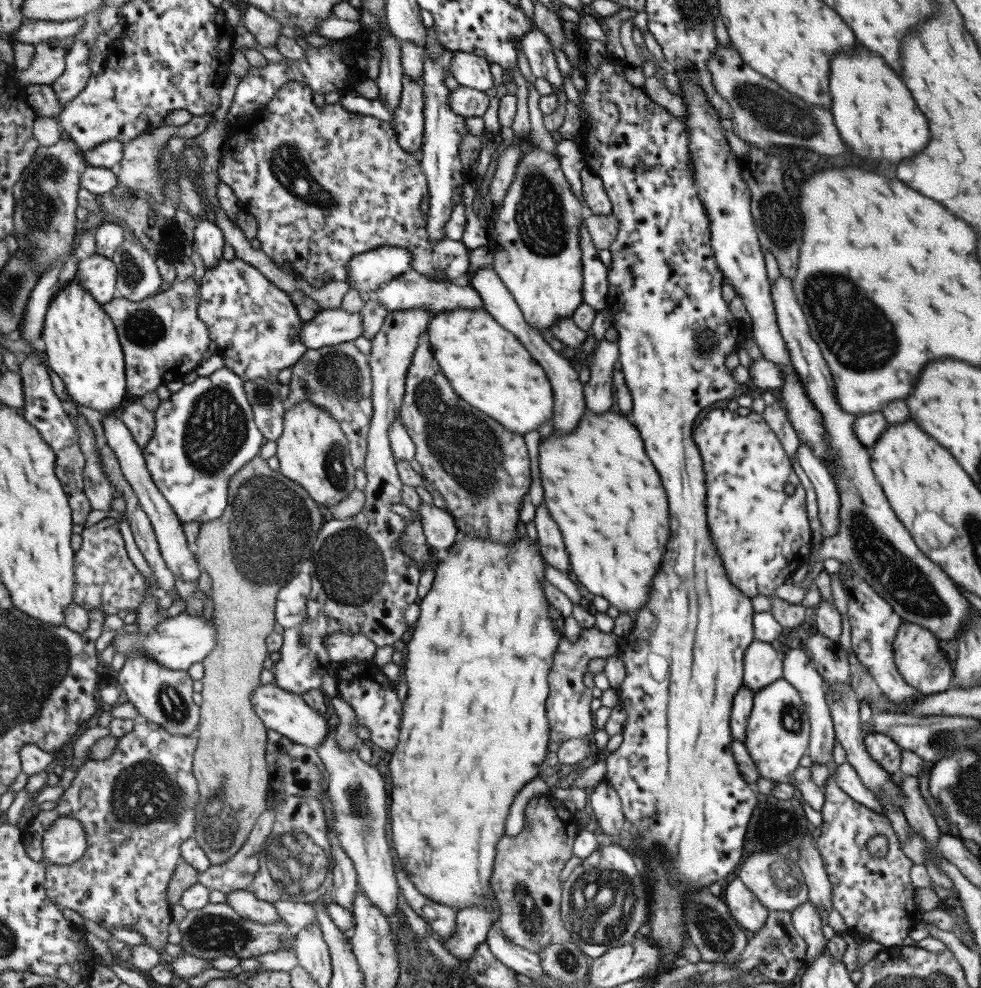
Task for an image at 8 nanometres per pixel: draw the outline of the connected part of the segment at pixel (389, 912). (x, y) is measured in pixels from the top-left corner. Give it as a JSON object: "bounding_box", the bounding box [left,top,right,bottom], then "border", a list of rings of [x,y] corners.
{"bounding_box":[317,726,402,922],"border":[[[336,726],[327,740],[320,744],[317,752],[327,767],[328,795],[334,808],[332,830],[336,832],[340,845],[346,855],[353,860],[358,873],[358,885],[373,905],[383,911],[388,920],[394,922],[399,909],[399,894],[402,895],[401,885],[397,882],[394,854],[392,853],[387,824],[389,823],[389,802],[385,780],[377,767],[363,762],[357,754],[357,748],[342,750],[337,742]]]}

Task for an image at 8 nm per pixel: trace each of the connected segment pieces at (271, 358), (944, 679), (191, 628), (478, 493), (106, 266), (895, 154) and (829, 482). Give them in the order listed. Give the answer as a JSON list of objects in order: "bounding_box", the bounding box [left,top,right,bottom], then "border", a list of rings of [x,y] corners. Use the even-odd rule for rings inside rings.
[{"bounding_box":[199,257,309,381],"border":[[[236,257],[235,260],[222,258],[219,266],[207,268],[201,279],[199,318],[207,323],[212,340],[223,355],[224,366],[244,381],[255,381],[256,378],[274,380],[281,370],[291,368],[309,350],[300,340],[300,330],[304,321],[298,313],[293,299],[287,291],[281,290],[251,263]]]},{"bounding_box":[892,621,953,695],"border":[[[902,621],[899,625],[892,642],[894,666],[899,676],[905,681],[905,684],[911,686],[921,695],[940,693],[950,687],[953,666],[946,658],[947,653],[939,649],[938,642],[939,640],[932,636],[926,628],[907,621]]]},{"bounding_box":[113,613,218,671],"border":[[[181,613],[175,618],[170,618],[159,623],[150,633],[121,633],[113,638],[115,650],[130,656],[136,650],[144,650],[144,654],[152,656],[157,663],[173,671],[187,671],[197,662],[203,663],[204,658],[218,646],[218,634],[214,622],[209,622],[203,617],[195,617]]]},{"bounding_box":[401,332,531,544],"border":[[[427,332],[420,339],[419,348],[408,372],[406,386],[407,391],[401,406],[401,421],[416,442],[416,461],[422,466],[424,478],[446,501],[447,510],[454,517],[458,533],[488,538],[499,544],[510,544],[518,536],[515,525],[521,500],[528,492],[531,480],[529,456],[523,436],[505,430],[499,422],[476,410],[455,394],[455,388],[435,358]]]},{"bounding_box":[77,254,118,306],"border":[[[102,254],[83,256],[77,277],[82,286],[104,306],[114,300],[118,292],[118,266]]]},{"bounding_box":[829,44,927,164],"border":[[[855,44],[855,48],[847,54],[835,54],[829,62],[829,96],[830,106],[833,112],[833,122],[838,130],[841,140],[847,146],[851,146],[853,154],[869,160],[885,160],[891,164],[897,164],[901,158],[911,158],[923,146],[927,144],[927,122],[923,114],[917,110],[909,90],[903,86],[895,70],[891,70],[883,58],[875,56],[875,53],[865,50],[861,44]]]},{"bounding_box":[795,440,840,538],"border":[[[802,440],[797,442],[795,457],[816,494],[818,520],[822,529],[821,534],[826,538],[833,537],[837,533],[837,525],[839,525],[837,513],[840,496],[837,485],[828,470],[821,464],[819,458],[813,455],[813,449],[809,448],[809,445],[805,445]]]}]

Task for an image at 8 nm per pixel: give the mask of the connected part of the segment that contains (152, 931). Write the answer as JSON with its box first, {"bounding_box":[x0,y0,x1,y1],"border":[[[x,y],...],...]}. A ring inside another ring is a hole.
{"bounding_box":[24,719,201,954],"border":[[[139,719],[134,729],[118,739],[108,759],[88,760],[79,767],[70,787],[52,808],[41,812],[29,824],[24,842],[26,850],[36,862],[44,860],[44,832],[61,816],[79,819],[86,828],[88,848],[75,865],[47,865],[47,895],[60,908],[71,909],[83,918],[98,922],[107,930],[127,929],[140,933],[144,944],[161,954],[169,944],[171,908],[168,892],[175,870],[183,862],[182,844],[194,838],[201,806],[198,778],[194,775],[194,754],[198,748],[198,731],[191,734],[171,734],[154,722]],[[116,828],[128,841],[122,845],[108,844],[105,832]]]}

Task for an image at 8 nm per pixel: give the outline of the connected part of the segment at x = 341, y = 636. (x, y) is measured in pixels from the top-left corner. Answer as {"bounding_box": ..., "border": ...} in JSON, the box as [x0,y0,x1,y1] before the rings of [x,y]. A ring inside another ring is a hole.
{"bounding_box":[324,633,377,663],"border":[[[331,633],[324,638],[324,645],[327,647],[332,663],[371,661],[377,654],[377,643],[371,640],[366,634],[353,633]]]}

